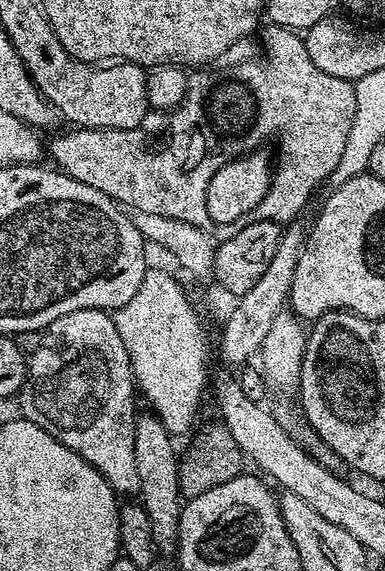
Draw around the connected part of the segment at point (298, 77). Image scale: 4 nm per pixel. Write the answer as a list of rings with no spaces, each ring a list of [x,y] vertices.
[[[269,22],[260,29],[260,36],[261,56],[254,60],[245,60],[230,72],[194,71],[197,73],[193,72],[188,77],[186,96],[173,111],[150,110],[145,113],[143,122],[131,130],[77,128],[48,141],[47,152],[49,156],[53,155],[52,163],[66,176],[107,194],[118,204],[126,203],[149,214],[190,223],[209,234],[215,228],[207,214],[207,188],[211,186],[211,180],[224,164],[258,151],[264,140],[274,136],[277,139],[277,156],[275,152],[273,181],[263,202],[249,212],[248,219],[273,220],[282,226],[298,219],[301,211],[308,206],[309,199],[316,194],[317,187],[326,183],[327,169],[339,166],[343,146],[347,146],[347,134],[351,134],[351,122],[355,122],[357,85],[354,81],[335,78],[319,70],[319,66],[311,62],[305,37],[298,29]]]

